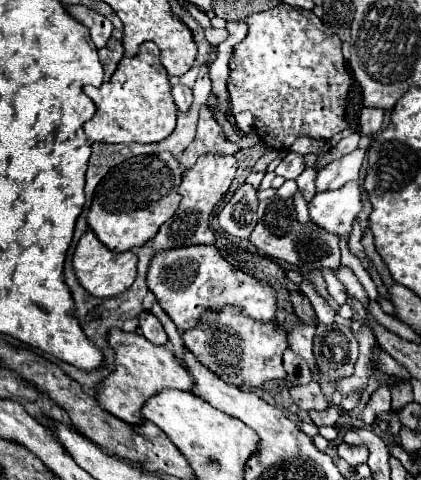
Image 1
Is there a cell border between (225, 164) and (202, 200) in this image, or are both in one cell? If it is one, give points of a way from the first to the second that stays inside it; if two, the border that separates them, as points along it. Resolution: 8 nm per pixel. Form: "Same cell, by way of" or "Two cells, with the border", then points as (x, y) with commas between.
Same cell, by way of (216, 183)

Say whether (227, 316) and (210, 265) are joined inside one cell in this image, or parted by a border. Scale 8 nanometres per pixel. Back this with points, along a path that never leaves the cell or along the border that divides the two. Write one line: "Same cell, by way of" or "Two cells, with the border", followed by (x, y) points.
Two cells, with the border (190, 329), (197, 325), (200, 317), (206, 311), (220, 311), (225, 306), (241, 307), (241, 310), (253, 320), (267, 322)

